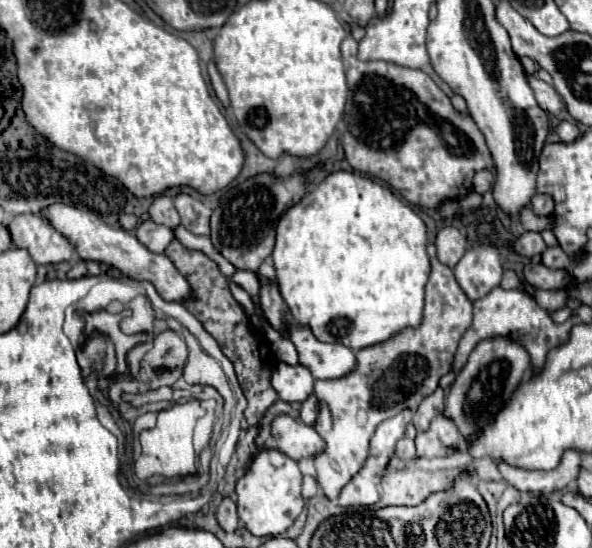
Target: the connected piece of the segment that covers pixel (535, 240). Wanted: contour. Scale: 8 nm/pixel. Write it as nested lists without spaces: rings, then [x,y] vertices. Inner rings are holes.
[[[527,231],[513,243],[513,249],[517,253],[521,253],[523,257],[533,257],[533,255],[539,255],[539,253],[545,251],[545,241],[539,233]]]

